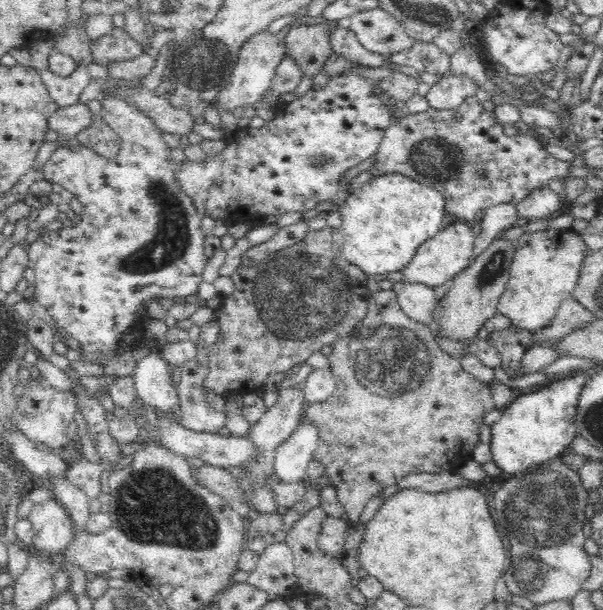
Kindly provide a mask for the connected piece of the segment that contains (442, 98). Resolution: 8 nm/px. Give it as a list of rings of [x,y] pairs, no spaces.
[[[444,74],[431,86],[425,98],[431,108],[453,108],[461,103],[466,95],[471,94],[474,88],[474,81],[469,77]]]

